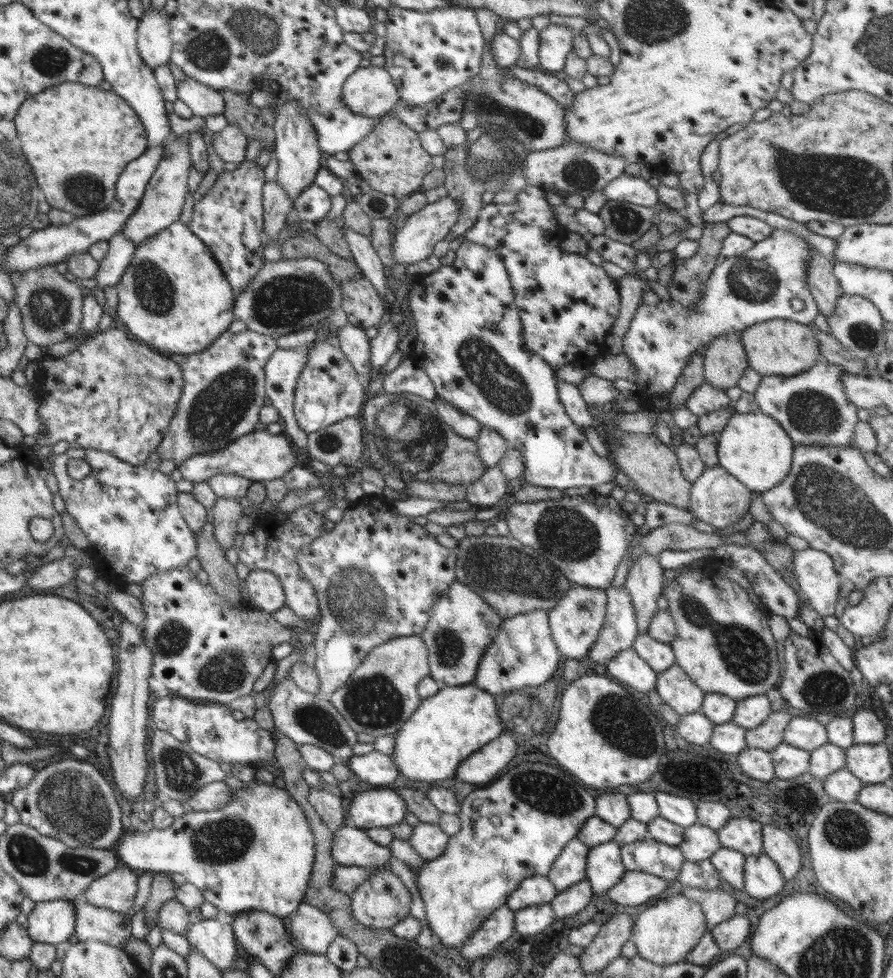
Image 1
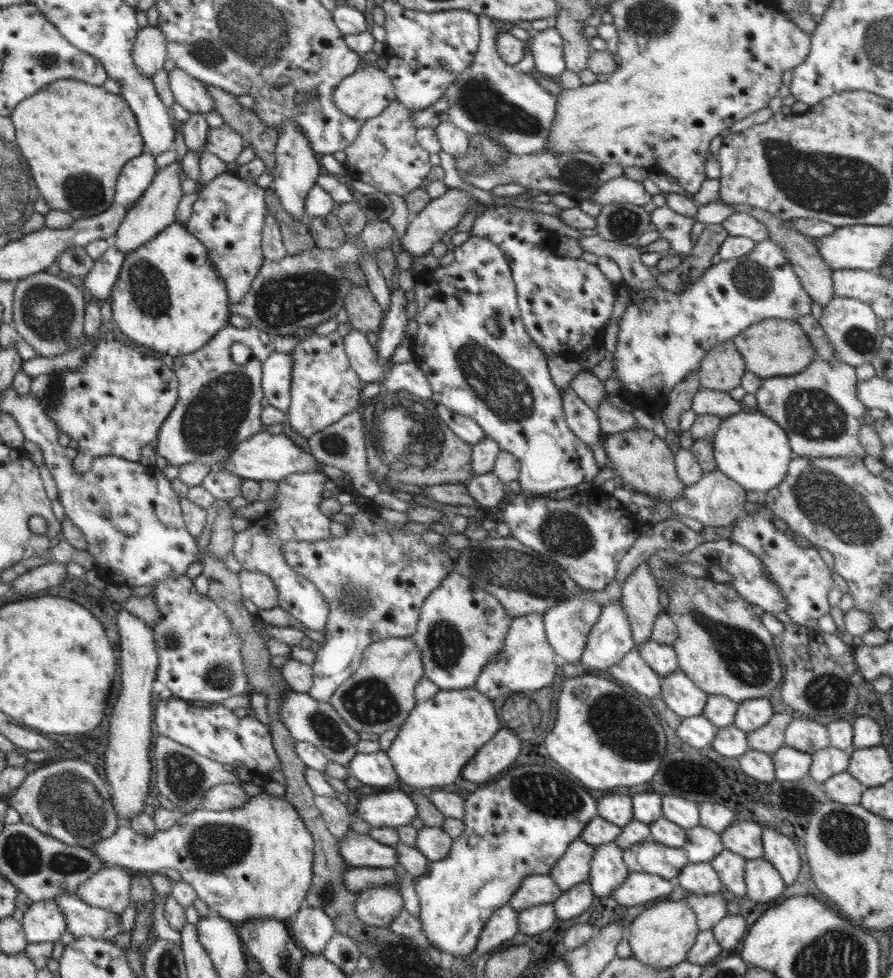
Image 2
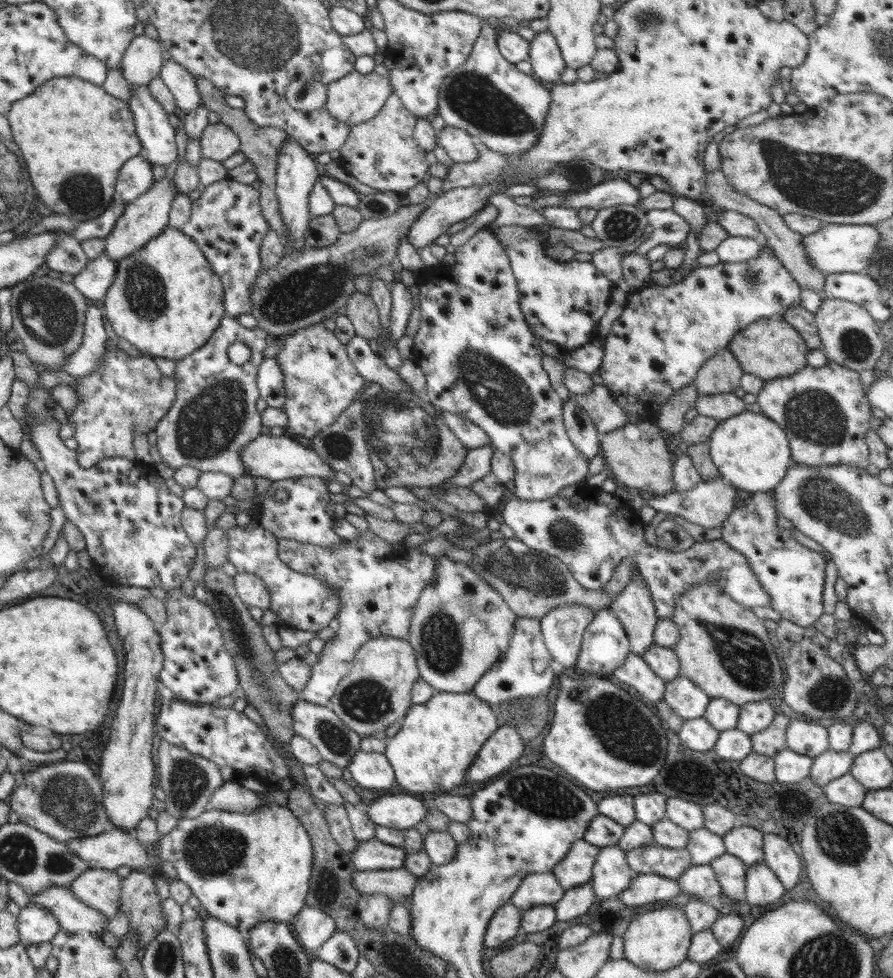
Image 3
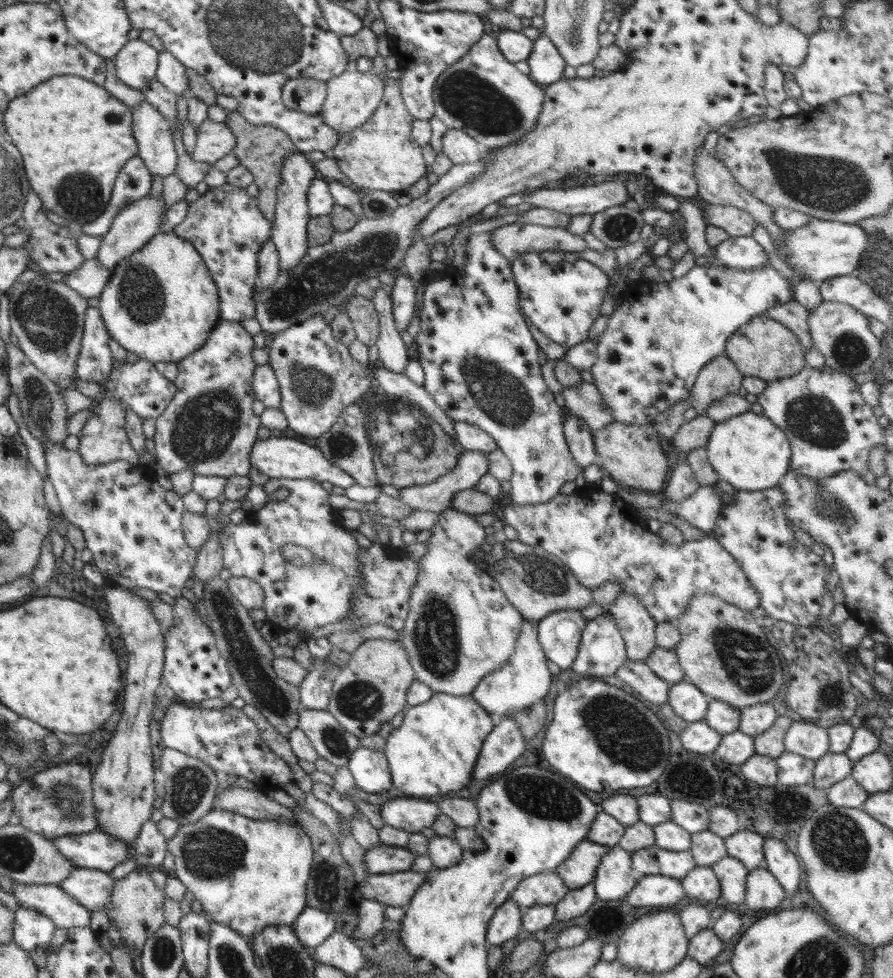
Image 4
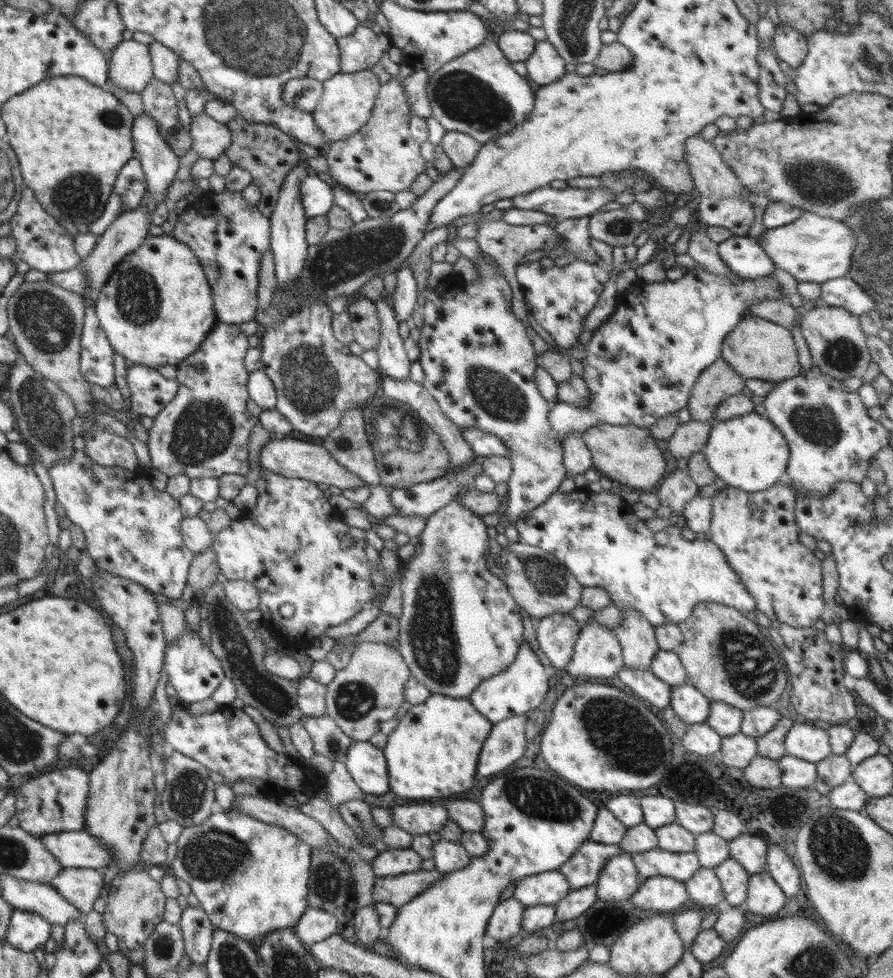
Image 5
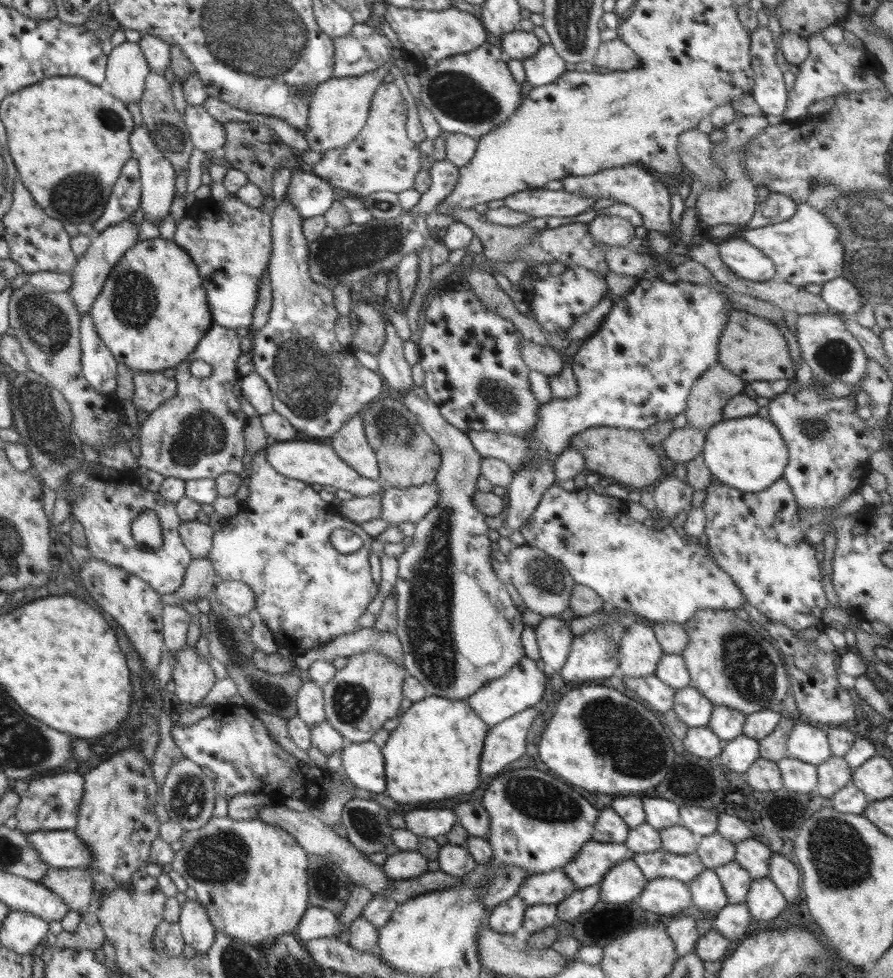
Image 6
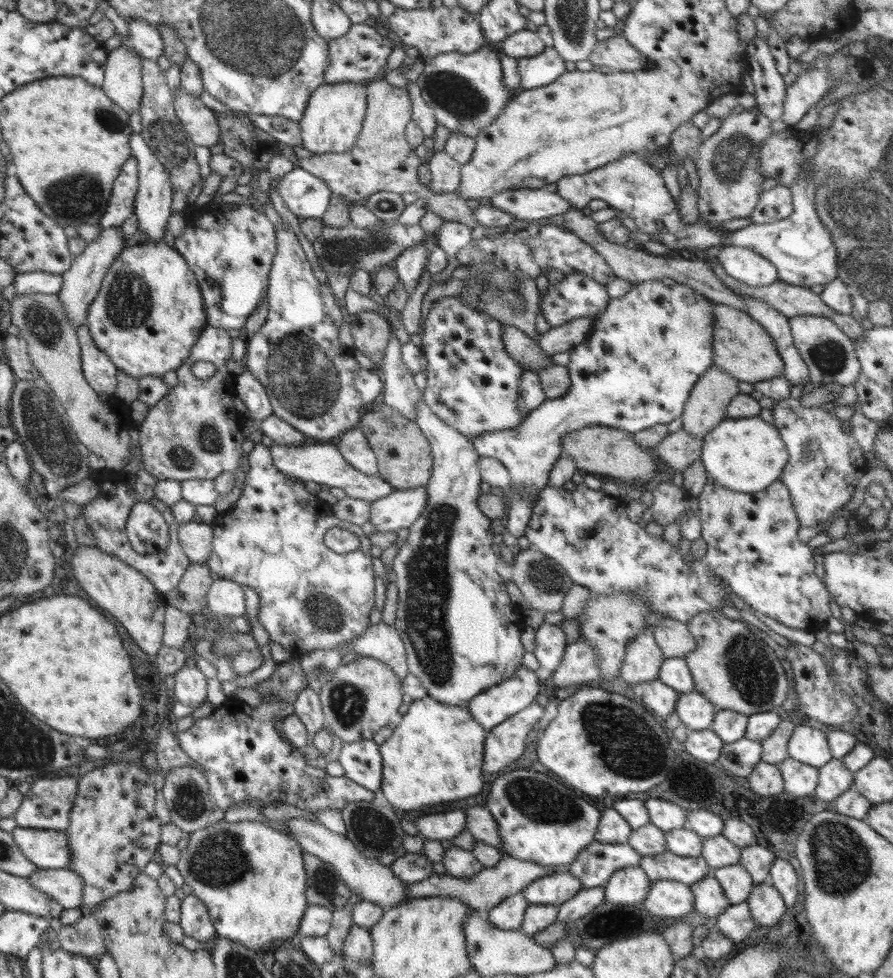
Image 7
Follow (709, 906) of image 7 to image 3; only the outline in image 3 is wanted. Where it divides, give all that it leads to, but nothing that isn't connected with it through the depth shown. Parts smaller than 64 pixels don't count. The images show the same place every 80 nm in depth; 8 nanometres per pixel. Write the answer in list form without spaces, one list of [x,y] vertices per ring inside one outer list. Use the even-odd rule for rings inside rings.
[[[707,864],[689,866],[677,882],[680,889],[693,898],[716,902],[723,893],[714,869]]]

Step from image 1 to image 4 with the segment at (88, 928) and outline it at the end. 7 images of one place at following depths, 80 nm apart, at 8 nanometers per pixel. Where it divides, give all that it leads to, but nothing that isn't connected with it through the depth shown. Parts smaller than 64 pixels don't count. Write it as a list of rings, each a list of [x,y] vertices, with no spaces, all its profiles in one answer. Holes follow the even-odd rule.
[[[13,881],[19,907],[32,908],[47,916],[57,928],[89,928],[91,912],[58,885],[22,884]]]

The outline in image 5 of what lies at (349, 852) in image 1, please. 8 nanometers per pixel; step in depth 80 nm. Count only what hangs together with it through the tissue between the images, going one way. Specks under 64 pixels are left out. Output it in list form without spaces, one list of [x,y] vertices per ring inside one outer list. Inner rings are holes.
[[[392,847],[380,852],[371,863],[371,868],[376,877],[384,878],[418,872],[422,862],[424,860],[414,850]]]

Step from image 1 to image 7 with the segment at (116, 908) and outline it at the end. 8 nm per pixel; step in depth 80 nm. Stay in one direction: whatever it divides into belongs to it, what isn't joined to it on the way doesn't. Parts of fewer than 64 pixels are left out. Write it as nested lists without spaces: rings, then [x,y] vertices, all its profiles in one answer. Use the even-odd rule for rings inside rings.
[[[39,869],[28,882],[42,894],[53,898],[64,909],[81,909],[82,878],[70,869]]]

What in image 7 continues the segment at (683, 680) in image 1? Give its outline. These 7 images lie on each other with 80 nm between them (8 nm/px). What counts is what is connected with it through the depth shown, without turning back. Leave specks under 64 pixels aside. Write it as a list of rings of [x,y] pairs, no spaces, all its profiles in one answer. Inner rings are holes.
[[[690,691],[679,693],[676,703],[676,716],[689,729],[710,729],[714,715],[719,710],[703,694]]]

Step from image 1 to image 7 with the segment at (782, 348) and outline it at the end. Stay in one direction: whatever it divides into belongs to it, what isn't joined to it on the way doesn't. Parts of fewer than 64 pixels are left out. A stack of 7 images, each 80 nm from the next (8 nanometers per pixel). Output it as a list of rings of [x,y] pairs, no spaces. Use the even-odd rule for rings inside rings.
[[[712,303],[715,314],[714,333],[712,333],[712,364],[736,377],[742,382],[755,383],[784,376],[782,358],[774,346],[772,336],[766,332],[746,311],[730,308],[724,304]]]

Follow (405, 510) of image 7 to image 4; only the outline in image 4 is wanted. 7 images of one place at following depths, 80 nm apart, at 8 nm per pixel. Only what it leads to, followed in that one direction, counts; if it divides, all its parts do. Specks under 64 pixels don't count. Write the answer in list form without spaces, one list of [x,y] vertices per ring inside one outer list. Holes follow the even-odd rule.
[[[465,450],[456,467],[430,484],[420,484],[400,489],[400,500],[415,510],[430,510],[440,514],[451,507],[452,497],[458,492],[475,488],[476,483],[488,473],[487,454]]]

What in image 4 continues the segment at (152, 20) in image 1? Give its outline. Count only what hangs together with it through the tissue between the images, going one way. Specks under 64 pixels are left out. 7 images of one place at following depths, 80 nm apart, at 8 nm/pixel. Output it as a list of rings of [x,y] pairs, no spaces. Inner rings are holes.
[[[129,39],[114,58],[116,76],[126,86],[143,91],[156,76],[158,55],[144,40]]]

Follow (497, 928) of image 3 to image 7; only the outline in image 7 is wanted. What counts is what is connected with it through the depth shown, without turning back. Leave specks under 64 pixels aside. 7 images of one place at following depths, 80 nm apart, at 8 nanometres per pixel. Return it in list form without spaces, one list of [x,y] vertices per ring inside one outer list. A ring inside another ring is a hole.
[[[514,894],[488,911],[489,921],[502,930],[520,930],[528,905],[524,895]]]

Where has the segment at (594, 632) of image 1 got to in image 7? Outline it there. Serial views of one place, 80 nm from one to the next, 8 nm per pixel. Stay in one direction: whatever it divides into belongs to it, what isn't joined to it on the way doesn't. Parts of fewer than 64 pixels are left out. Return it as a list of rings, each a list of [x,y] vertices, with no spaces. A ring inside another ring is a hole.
[[[544,621],[536,629],[534,654],[540,662],[540,673],[551,674],[562,662],[567,643],[560,624]]]

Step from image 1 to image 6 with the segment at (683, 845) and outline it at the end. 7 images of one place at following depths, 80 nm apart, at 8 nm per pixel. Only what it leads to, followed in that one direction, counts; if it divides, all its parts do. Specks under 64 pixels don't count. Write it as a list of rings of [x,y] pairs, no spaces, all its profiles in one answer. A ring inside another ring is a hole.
[[[716,832],[710,836],[698,837],[697,855],[706,869],[721,867],[723,864],[734,861],[736,846]]]

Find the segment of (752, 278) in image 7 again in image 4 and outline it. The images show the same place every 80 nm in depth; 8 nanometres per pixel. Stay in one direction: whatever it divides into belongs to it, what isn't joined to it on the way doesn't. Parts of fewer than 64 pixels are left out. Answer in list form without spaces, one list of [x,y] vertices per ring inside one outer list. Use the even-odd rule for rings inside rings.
[[[729,236],[715,247],[715,255],[724,266],[743,271],[756,270],[769,263],[766,252],[752,236]]]

